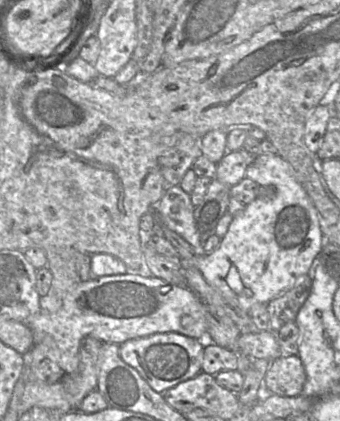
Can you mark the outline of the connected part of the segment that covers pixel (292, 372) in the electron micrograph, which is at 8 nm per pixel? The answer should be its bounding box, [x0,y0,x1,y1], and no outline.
[264,355,307,397]

